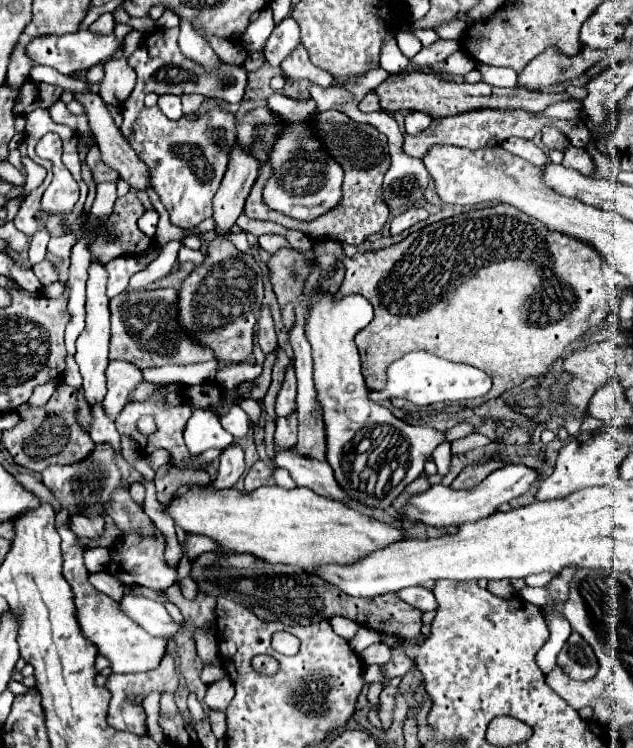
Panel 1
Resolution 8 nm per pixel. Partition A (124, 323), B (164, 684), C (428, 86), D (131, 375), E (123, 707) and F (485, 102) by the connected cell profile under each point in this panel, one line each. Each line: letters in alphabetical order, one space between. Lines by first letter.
A
B E
C F
D

